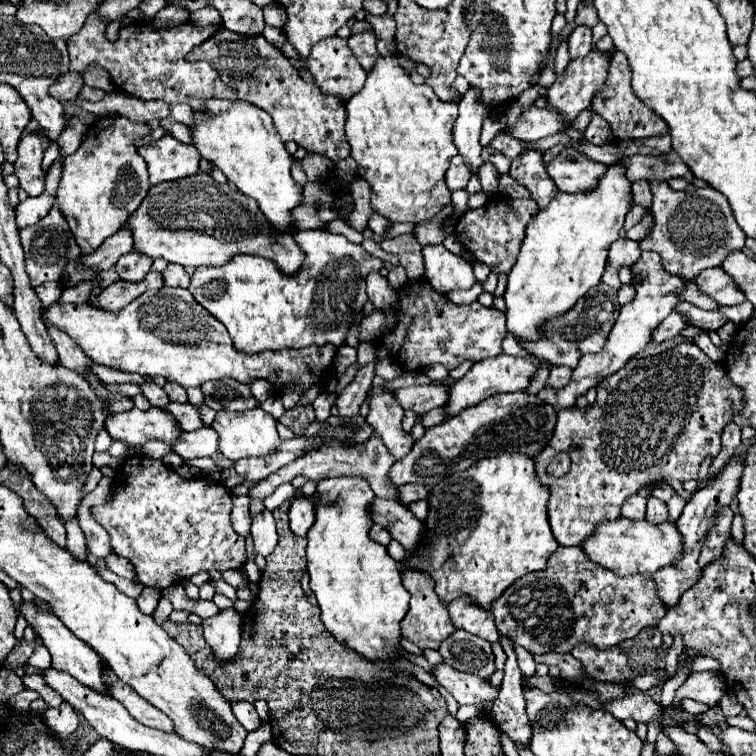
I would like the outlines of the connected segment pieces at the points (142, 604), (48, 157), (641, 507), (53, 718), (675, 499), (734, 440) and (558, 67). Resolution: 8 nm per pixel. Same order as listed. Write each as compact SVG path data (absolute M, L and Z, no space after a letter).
M146 587L146 589L142 591L142 595L140 595L136 601L138 601L138 607L140 607L142 613L152 615L152 611L154 611L158 599L160 599L160 591L152 591L152 589Z
M52 143L44 153L42 160L42 169L46 174L51 164L59 157L59 147L56 143Z
M642 495L628 497L622 505L622 515L626 519L632 519L632 521L644 519L644 515L646 515L646 497L642 497Z
M62 703L60 707L56 709L46 709L44 711L44 723L56 731L58 735L70 735L76 731L78 727L78 715L76 711L68 705L68 703Z
M672 495L672 499L670 499L666 505L668 505L670 521L672 521L672 523L676 523L676 517L680 517L680 513L682 513L682 509L684 509L686 501L684 501L682 497L678 497L678 495Z
M732 421L732 423L728 423L728 425L724 427L724 433L722 433L722 451L720 451L720 455L718 455L716 461L710 465L708 477L706 477L704 481L700 481L698 487L704 487L712 477L716 477L716 473L718 473L718 471L724 467L724 463L732 457L732 453L736 451L738 445L740 445L740 427Z
M565 40L560 43L558 49L557 49L557 55L555 58L555 72L559 76L561 75L564 70L566 69L568 63L569 63L569 53L568 53L568 40Z

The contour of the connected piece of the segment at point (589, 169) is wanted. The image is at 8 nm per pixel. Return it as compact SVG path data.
M566 147L558 157L546 163L546 169L562 193L588 193L596 189L608 165L588 159L578 149Z

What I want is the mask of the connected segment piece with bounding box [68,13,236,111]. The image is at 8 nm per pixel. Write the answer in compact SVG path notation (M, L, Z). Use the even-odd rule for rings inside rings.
M96 13L88 15L84 27L68 39L70 53L70 71L82 73L88 63L104 67L114 79L116 87L124 93L130 93L140 99L160 99L166 103L188 103L194 111L204 109L204 99L222 97L236 99L234 91L226 87L218 73L206 61L186 61L186 55L206 41L216 27L194 27L190 23L182 23L170 29L150 29L146 23L132 23L120 29L120 37L116 43L110 43L104 37L108 21L96 17Z

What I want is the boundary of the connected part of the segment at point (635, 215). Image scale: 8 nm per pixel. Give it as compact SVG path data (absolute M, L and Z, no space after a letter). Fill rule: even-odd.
M632 203L632 211L628 211L628 217L626 217L626 223L624 223L624 229L628 231L630 227L634 227L642 217L644 217L644 213L646 213L646 209L642 209L640 205L636 205L636 203Z

